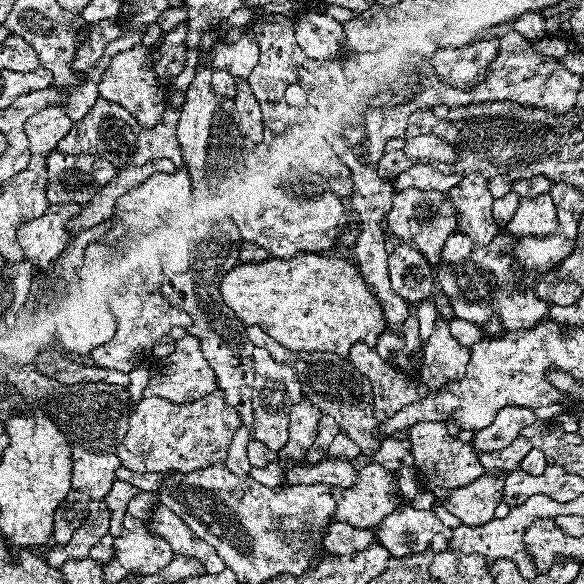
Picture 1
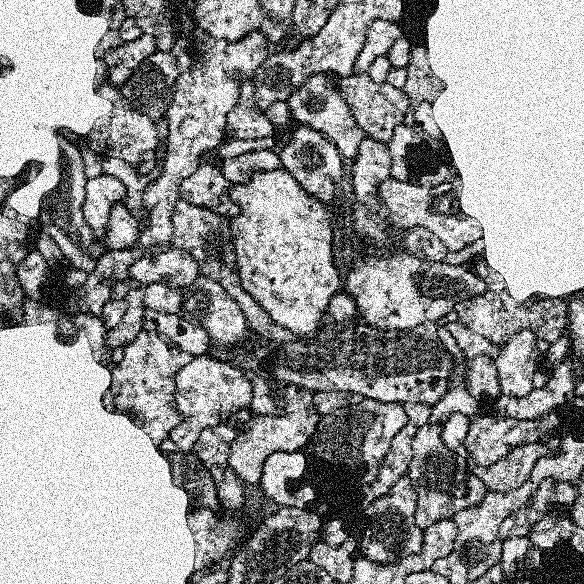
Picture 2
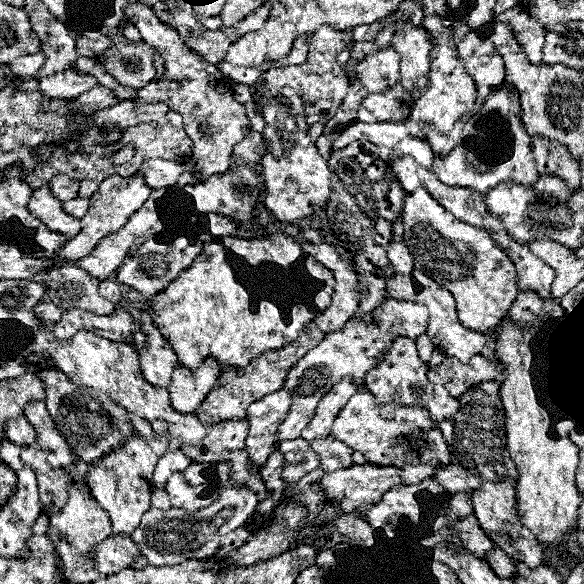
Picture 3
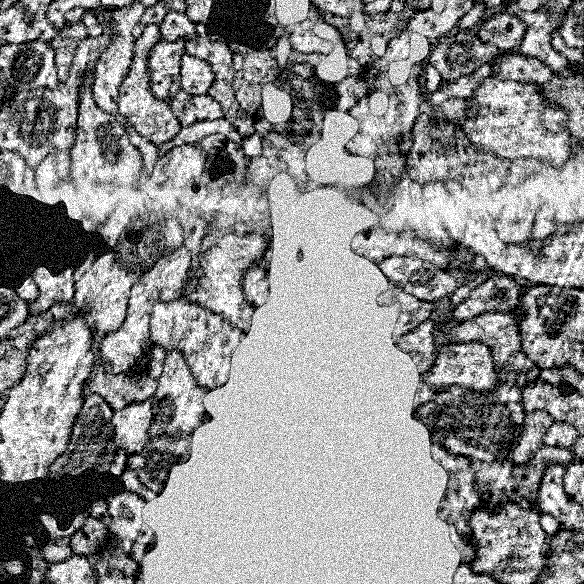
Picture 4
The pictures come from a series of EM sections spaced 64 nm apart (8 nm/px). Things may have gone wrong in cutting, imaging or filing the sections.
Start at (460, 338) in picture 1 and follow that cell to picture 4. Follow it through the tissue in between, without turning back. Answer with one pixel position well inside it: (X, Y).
(459, 295)

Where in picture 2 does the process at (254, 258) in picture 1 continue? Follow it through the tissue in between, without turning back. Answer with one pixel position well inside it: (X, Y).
(342, 308)

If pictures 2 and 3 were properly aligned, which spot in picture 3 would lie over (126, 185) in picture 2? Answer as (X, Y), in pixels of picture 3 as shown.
(177, 464)

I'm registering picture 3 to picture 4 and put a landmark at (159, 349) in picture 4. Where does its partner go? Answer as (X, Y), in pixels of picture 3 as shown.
(422, 340)

